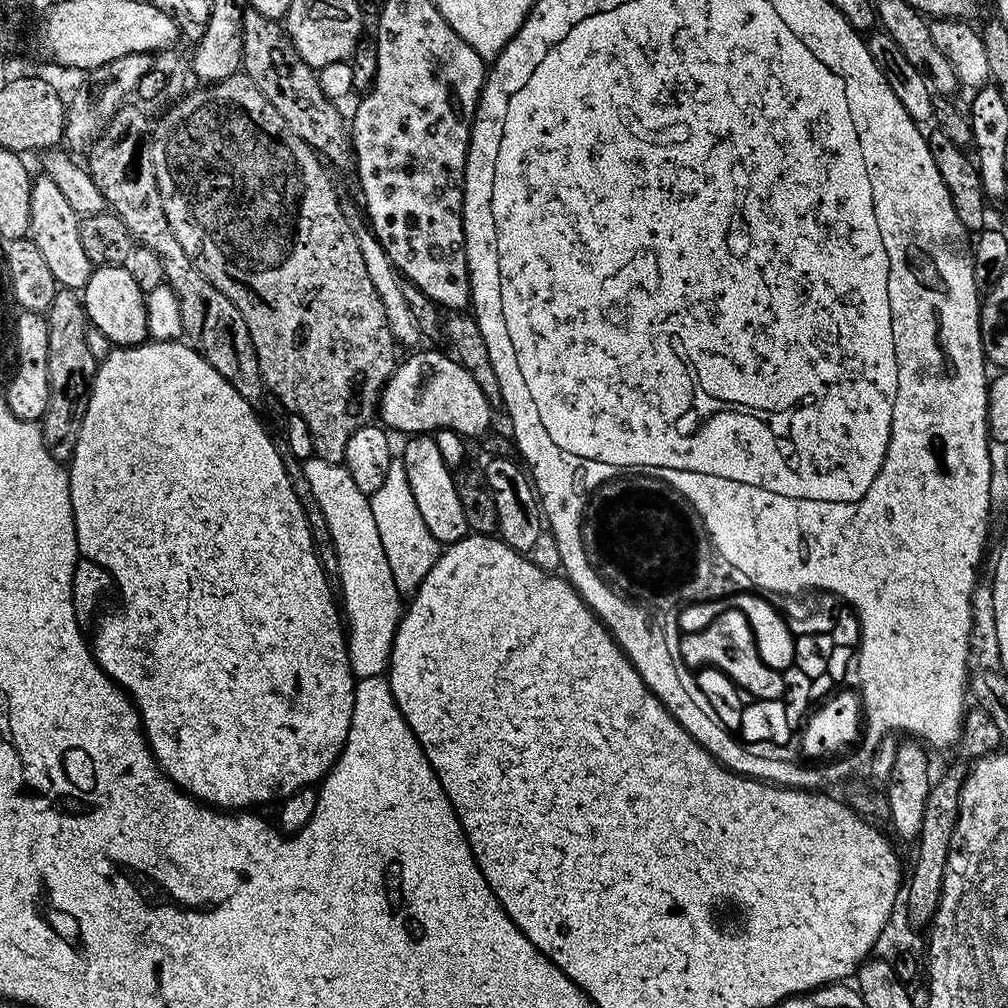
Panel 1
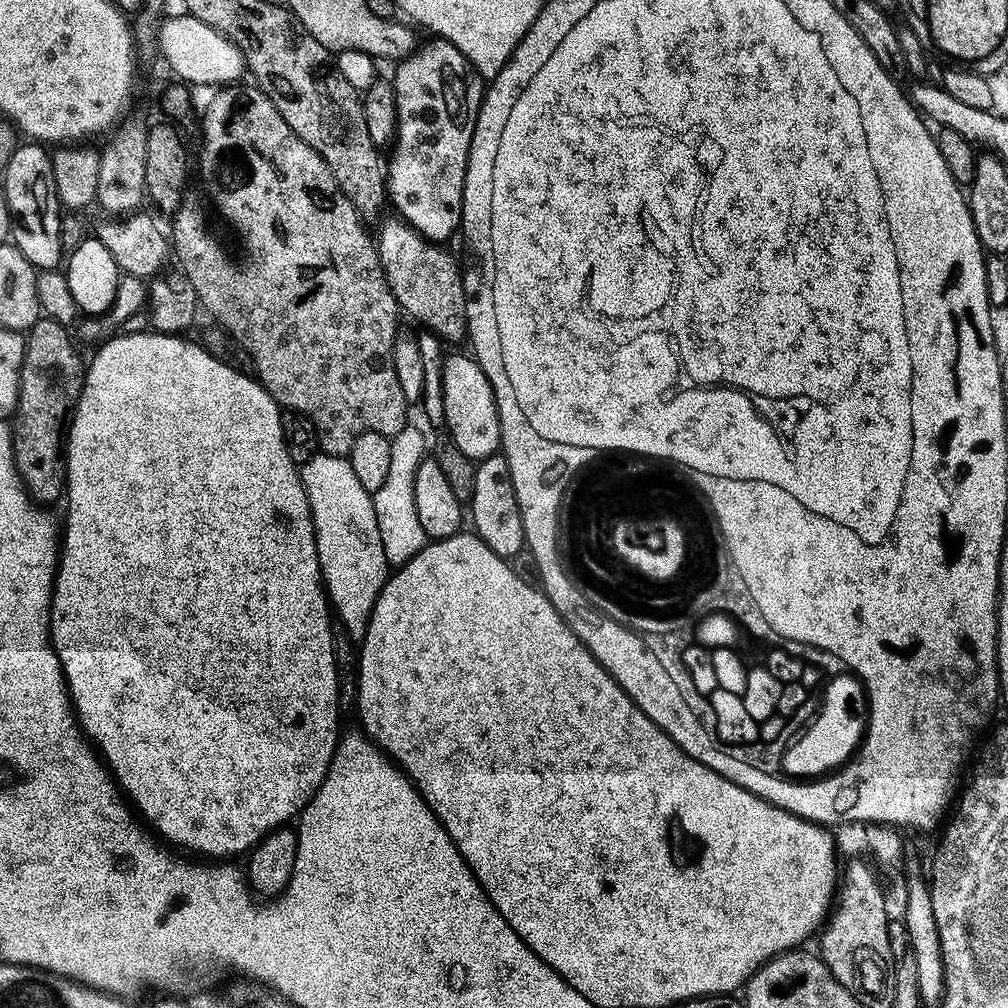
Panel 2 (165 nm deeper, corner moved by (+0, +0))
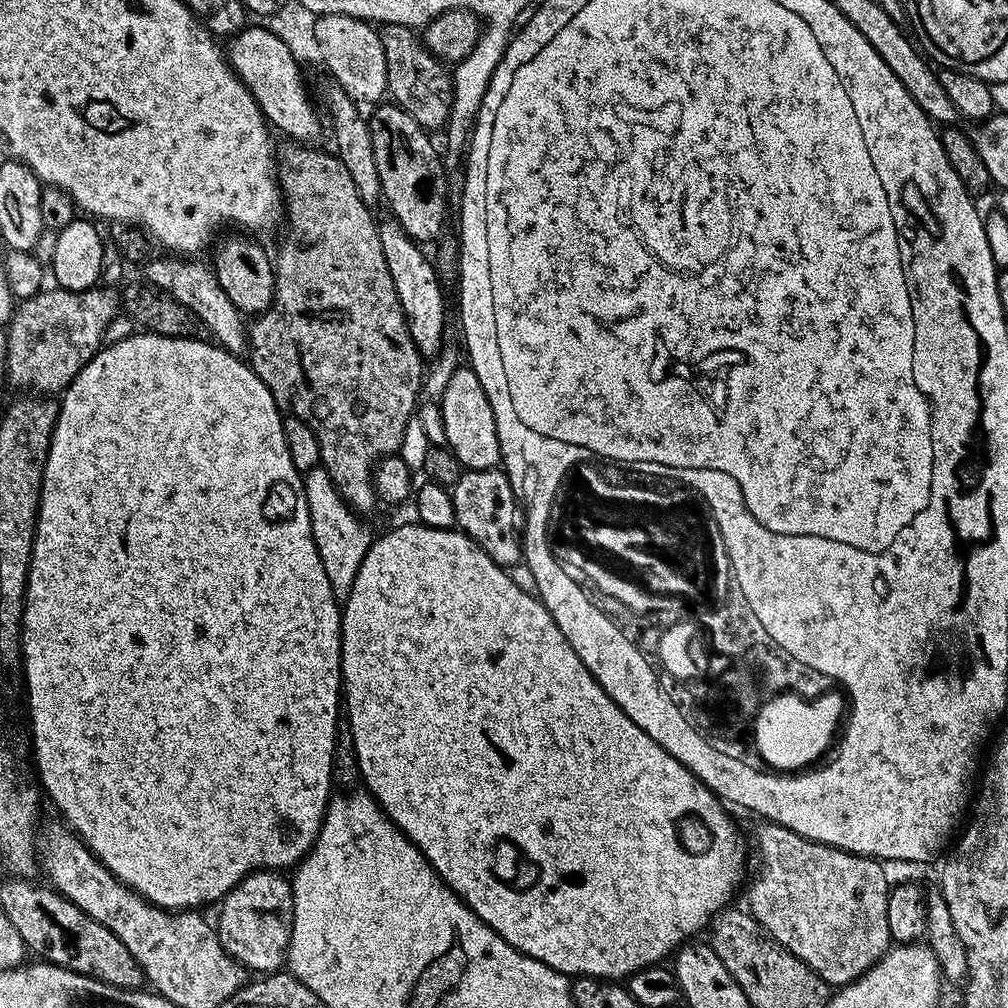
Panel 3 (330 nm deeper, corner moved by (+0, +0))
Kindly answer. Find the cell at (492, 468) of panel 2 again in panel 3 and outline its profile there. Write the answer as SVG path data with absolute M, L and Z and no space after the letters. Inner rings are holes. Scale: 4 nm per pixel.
M499 467L464 470L450 491L456 515L455 527L469 536L477 548L481 548L501 568L507 570L510 565L521 563L524 514L507 471Z

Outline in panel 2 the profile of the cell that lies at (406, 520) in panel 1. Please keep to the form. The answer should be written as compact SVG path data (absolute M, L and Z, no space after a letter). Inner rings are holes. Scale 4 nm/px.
M406 426L391 437L390 475L385 484L372 493L374 518L378 518L378 534L382 534L382 550L386 550L386 558L392 566L410 562L430 540L426 530L422 530L422 522L418 522L418 510L414 506L414 474L418 474L418 466L426 458L426 446L424 450L423 434L412 427Z

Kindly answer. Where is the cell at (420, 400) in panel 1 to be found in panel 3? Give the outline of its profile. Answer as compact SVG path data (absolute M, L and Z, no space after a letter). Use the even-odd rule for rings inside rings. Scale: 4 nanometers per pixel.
M471 366L456 367L450 382L446 382L444 391L439 393L438 405L445 423L447 447L465 469L486 470L501 463L494 410L490 406L490 398L486 398L486 390L482 390L482 382L478 382L478 374L474 374Z

